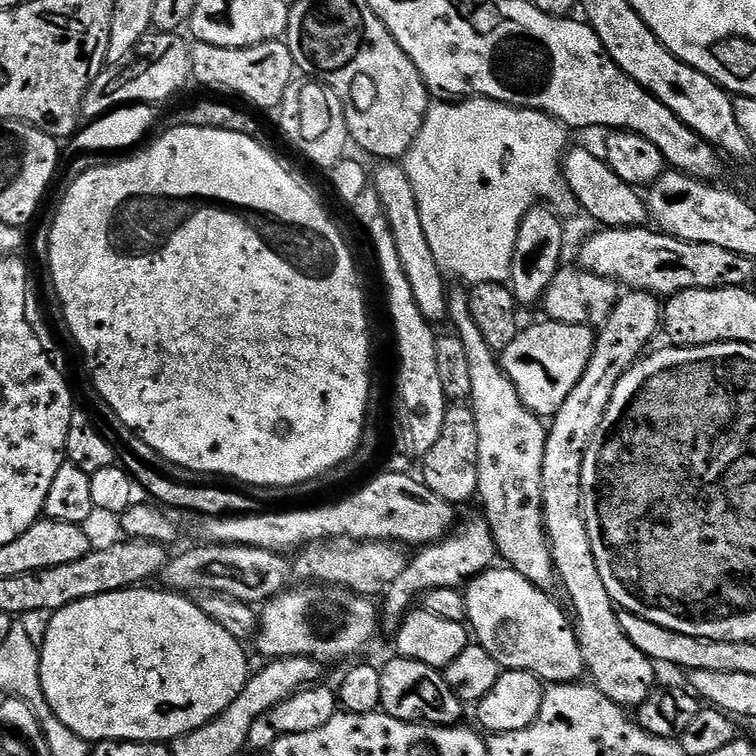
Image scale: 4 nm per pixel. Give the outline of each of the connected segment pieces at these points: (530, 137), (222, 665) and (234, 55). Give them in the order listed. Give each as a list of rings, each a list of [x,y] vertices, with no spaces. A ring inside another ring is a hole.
[[[464,98],[459,102],[444,102],[448,104],[436,104],[433,103],[428,109],[426,118],[422,122],[422,130],[418,130],[418,138],[414,138],[414,142],[410,146],[410,150],[403,156],[402,163],[404,169],[406,170],[406,178],[410,178],[410,186],[414,186],[414,198],[418,198],[418,214],[422,214],[422,231],[426,233],[426,239],[430,241],[430,251],[434,254],[434,259],[438,262],[438,266],[447,274],[449,277],[457,276],[457,281],[463,282],[468,286],[475,286],[478,284],[485,284],[486,282],[494,282],[495,284],[505,283],[512,275],[512,259],[514,258],[514,250],[516,249],[516,243],[518,242],[518,230],[520,229],[520,223],[522,218],[534,207],[534,205],[541,202],[547,202],[549,205],[557,206],[556,204],[561,204],[562,207],[568,208],[573,207],[574,199],[571,192],[568,189],[567,184],[564,181],[564,169],[562,167],[562,161],[566,155],[566,149],[569,147],[570,141],[568,141],[568,136],[570,136],[569,129],[565,128],[560,121],[555,120],[553,116],[548,116],[544,112],[539,112],[538,110],[530,110],[529,108],[515,108],[509,104],[503,104],[497,100],[482,100],[479,98]]]
[[[137,586],[127,588],[121,592],[111,592],[110,594],[98,594],[98,598],[82,598],[82,602],[74,602],[62,610],[51,613],[48,629],[44,632],[44,640],[40,644],[40,673],[42,674],[42,690],[46,694],[46,702],[50,702],[50,710],[62,718],[65,726],[70,726],[74,734],[78,734],[89,742],[99,742],[101,740],[137,740],[143,744],[159,744],[190,734],[206,722],[210,722],[226,706],[242,694],[250,675],[248,668],[248,656],[244,653],[245,645],[241,641],[234,639],[218,622],[210,619],[206,613],[200,609],[199,603],[187,595],[171,590],[159,590],[155,592],[152,586]]]
[[[283,39],[258,42],[258,46],[227,48],[193,43],[189,47],[191,79],[197,80],[204,88],[217,88],[217,93],[233,92],[260,108],[279,109],[286,90],[293,84],[292,72],[297,71],[294,58]]]

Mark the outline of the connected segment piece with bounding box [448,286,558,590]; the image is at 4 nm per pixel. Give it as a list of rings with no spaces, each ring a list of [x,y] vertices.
[[[464,286],[448,289],[448,320],[457,336],[462,338],[466,349],[466,363],[470,365],[470,407],[474,422],[478,422],[478,500],[484,503],[483,519],[488,521],[497,553],[503,563],[512,568],[534,587],[545,590],[555,589],[558,584],[552,547],[548,544],[548,532],[544,529],[544,502],[542,500],[542,458],[546,454],[548,428],[545,421],[522,402],[514,382],[500,365],[498,354],[486,342],[474,314],[470,314],[469,289]]]

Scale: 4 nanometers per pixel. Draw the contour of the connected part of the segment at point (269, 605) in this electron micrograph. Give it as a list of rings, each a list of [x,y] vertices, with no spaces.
[[[305,583],[303,586],[289,587],[278,596],[273,596],[259,609],[260,627],[254,645],[264,658],[281,656],[305,656],[311,660],[327,662],[327,660],[344,660],[347,656],[356,656],[376,636],[376,627],[382,624],[382,616],[378,611],[375,599],[359,596],[348,588],[338,584]]]

